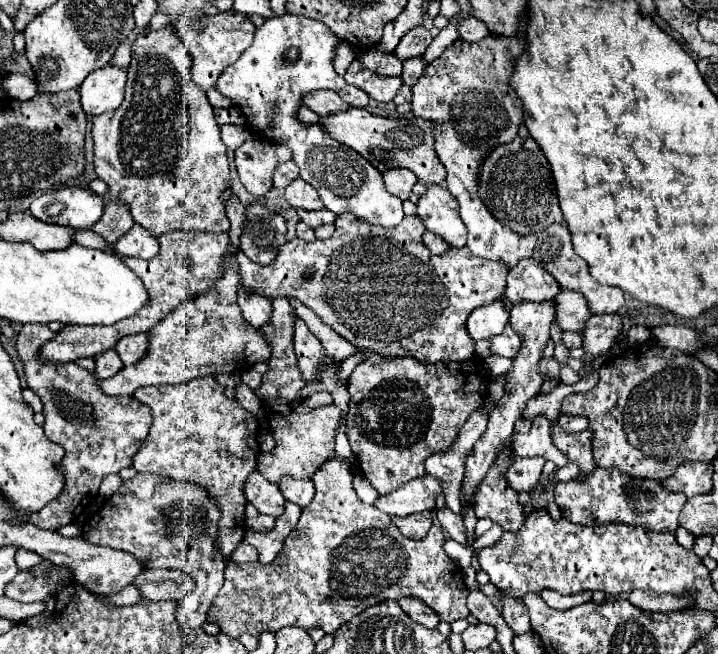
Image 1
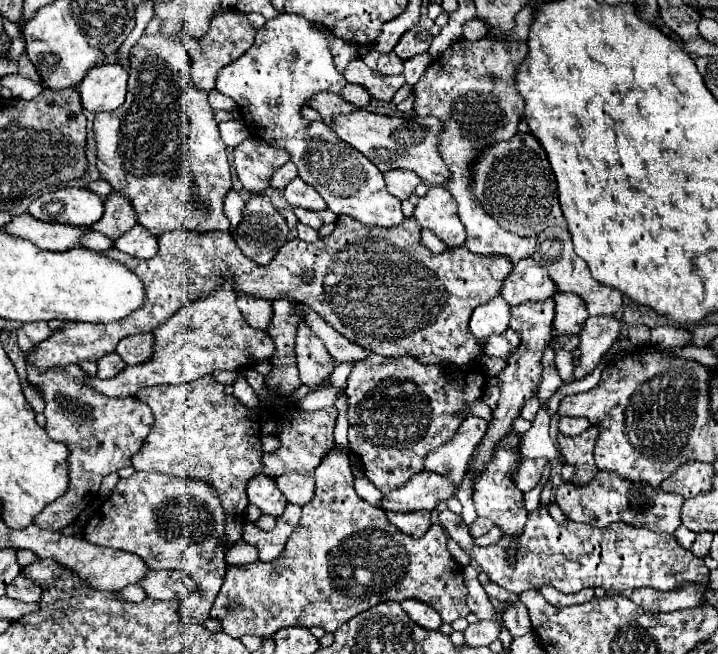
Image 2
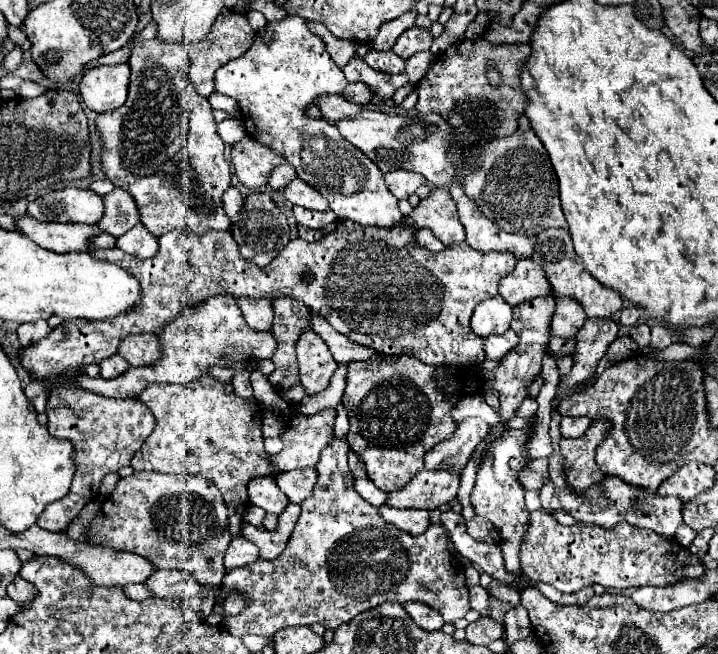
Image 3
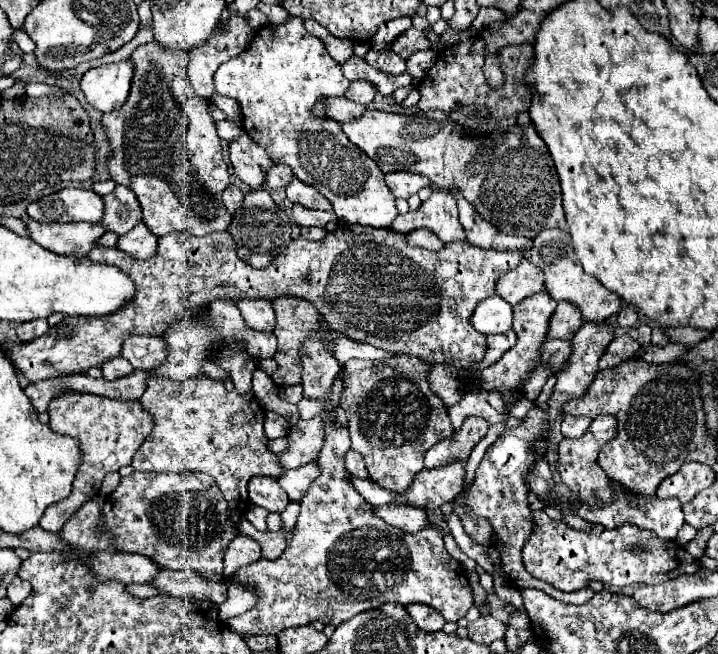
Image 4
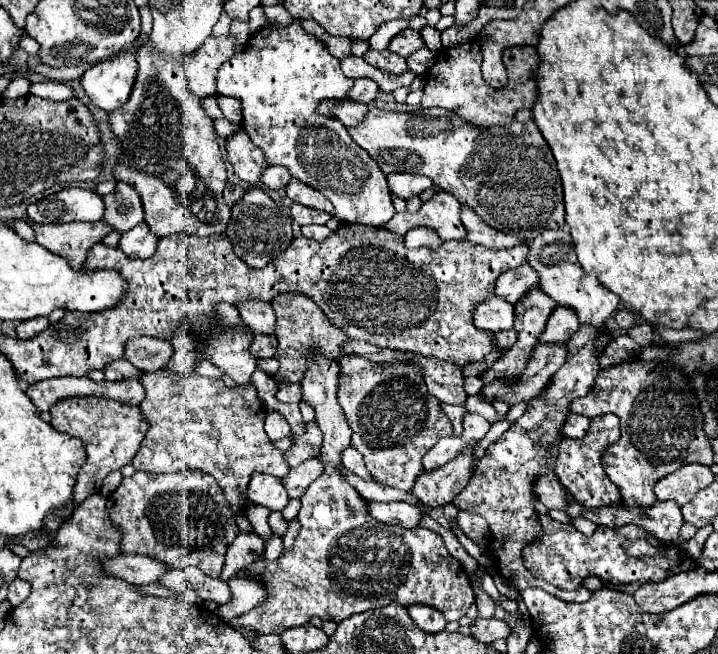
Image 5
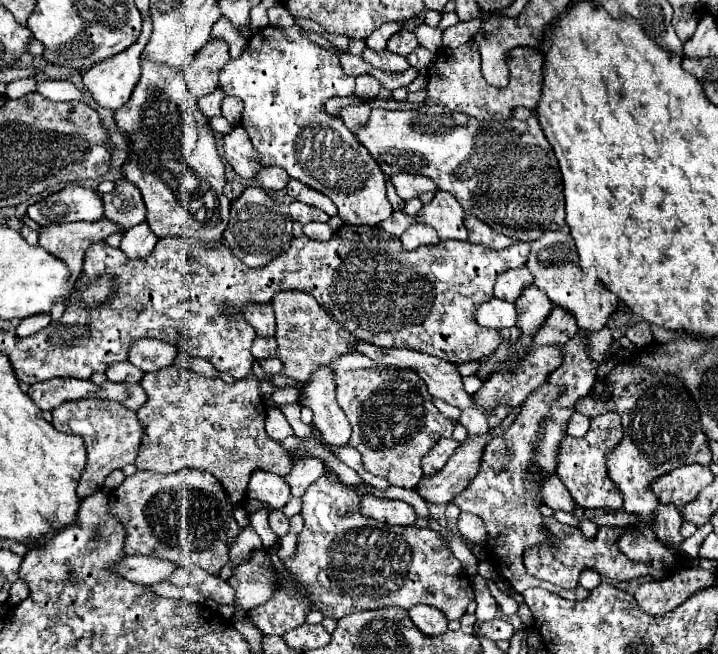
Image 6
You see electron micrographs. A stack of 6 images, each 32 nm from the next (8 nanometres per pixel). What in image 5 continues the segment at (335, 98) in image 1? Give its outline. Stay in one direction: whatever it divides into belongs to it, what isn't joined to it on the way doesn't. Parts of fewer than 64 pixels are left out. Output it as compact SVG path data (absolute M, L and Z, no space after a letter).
M342 102L334 108L334 118L342 120L344 126L356 126L360 124L368 114L368 104L356 104L356 102Z

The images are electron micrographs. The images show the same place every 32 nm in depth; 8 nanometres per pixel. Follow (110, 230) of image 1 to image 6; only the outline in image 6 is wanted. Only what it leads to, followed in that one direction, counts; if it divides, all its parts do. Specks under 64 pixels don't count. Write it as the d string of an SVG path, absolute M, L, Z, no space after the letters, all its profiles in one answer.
M116 180L114 190L110 194L102 194L102 200L106 208L104 216L120 224L124 230L146 220L146 206L142 194L138 186L130 180Z

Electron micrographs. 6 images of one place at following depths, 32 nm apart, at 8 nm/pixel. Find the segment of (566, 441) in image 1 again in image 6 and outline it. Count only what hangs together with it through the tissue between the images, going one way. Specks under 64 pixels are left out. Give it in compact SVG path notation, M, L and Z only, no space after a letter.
M606 412L602 416L592 418L592 424L586 436L582 438L566 436L564 444L560 446L556 474L582 508L614 508L616 510L624 506L624 496L616 488L616 484L610 480L606 470L606 458L622 442L622 434L624 432L622 432L620 416L616 416L616 412Z

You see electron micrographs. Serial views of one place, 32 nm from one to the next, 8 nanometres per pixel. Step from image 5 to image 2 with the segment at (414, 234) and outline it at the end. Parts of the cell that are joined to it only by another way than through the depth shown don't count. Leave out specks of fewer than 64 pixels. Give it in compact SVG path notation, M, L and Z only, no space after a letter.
M422 230L420 232L420 242L428 248L428 250L432 250L432 252L442 252L442 250L446 250L446 244L440 240L440 238L436 238L430 230Z

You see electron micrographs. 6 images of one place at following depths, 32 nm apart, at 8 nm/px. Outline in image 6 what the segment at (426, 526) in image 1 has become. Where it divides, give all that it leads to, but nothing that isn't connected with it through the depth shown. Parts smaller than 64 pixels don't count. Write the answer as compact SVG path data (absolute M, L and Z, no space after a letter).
M360 496L360 514L388 524L414 524L416 512L410 504L402 500L378 498L378 496Z

